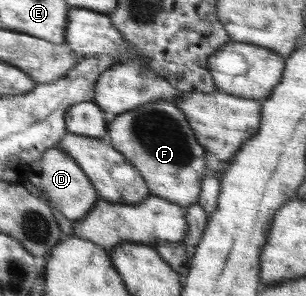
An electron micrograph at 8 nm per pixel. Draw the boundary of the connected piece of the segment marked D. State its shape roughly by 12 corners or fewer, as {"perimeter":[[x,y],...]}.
{"perimeter":[[58,145],[26,179],[73,223],[100,201],[90,178]]}

